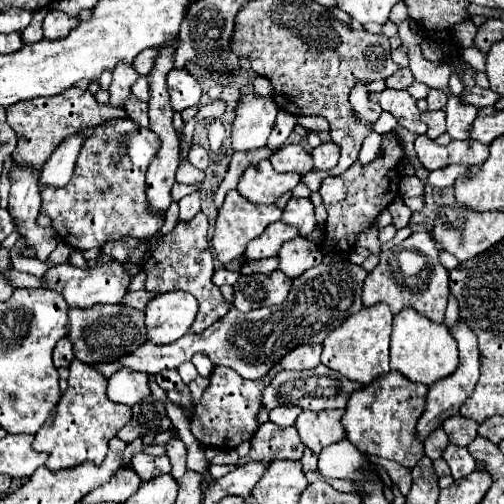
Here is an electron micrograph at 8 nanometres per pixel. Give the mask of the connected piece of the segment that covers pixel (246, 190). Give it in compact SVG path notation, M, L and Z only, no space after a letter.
M267 159L243 171L237 191L251 203L275 203L279 195L293 189L301 181L299 173L277 173Z

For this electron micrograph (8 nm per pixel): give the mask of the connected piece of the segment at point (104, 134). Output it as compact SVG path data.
M117 118L109 125L99 125L95 133L83 143L75 173L69 185L53 189L51 185L41 191L41 213L51 217L57 237L73 249L101 249L107 241L125 235L145 239L163 225L163 217L149 211L145 199L145 171L157 155L159 137L129 118Z

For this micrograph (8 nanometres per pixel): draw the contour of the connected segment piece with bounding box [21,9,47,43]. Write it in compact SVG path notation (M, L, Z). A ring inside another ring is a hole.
M39 9L35 15L33 15L33 21L31 25L21 33L23 35L23 41L25 43L35 43L35 41L41 41L43 39L43 31L41 31L41 19L47 15L47 9Z

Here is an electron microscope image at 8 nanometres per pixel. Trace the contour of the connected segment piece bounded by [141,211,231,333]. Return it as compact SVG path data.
M197 213L193 221L179 221L179 231L171 231L161 237L153 249L151 257L143 261L141 269L147 273L145 291L149 293L167 293L167 291L187 291L199 303L197 321L191 325L191 333L203 333L213 321L221 319L229 311L229 303L221 297L219 287L213 285L213 257L207 245L207 217L205 213Z

